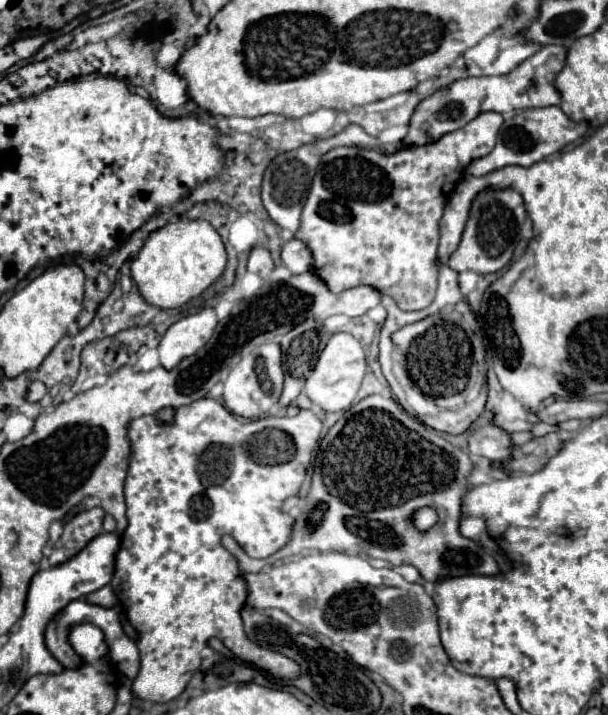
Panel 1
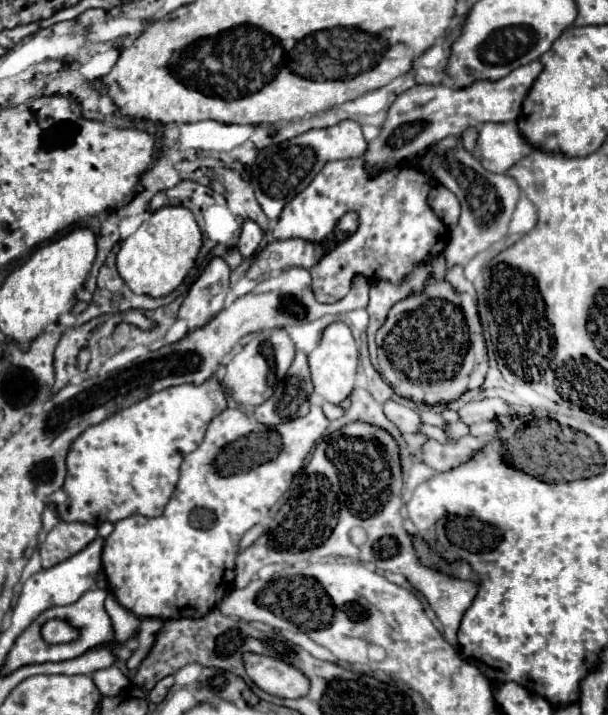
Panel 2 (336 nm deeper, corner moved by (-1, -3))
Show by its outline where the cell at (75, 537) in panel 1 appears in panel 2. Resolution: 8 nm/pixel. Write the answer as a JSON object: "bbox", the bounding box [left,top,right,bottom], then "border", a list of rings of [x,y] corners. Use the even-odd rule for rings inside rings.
{"bbox":[40,521,98,569],"border":[[[60,521],[48,535],[44,545],[40,545],[40,557],[42,557],[42,567],[50,569],[72,555],[80,553],[94,537],[98,535],[96,527],[86,525],[86,523],[66,523]]]}

